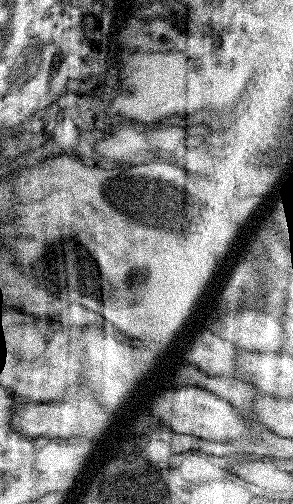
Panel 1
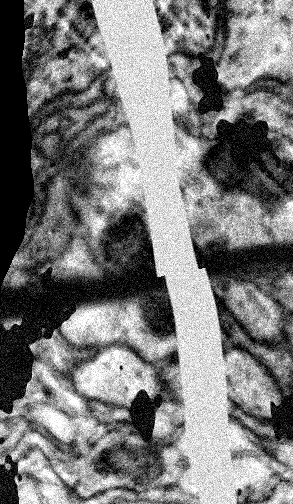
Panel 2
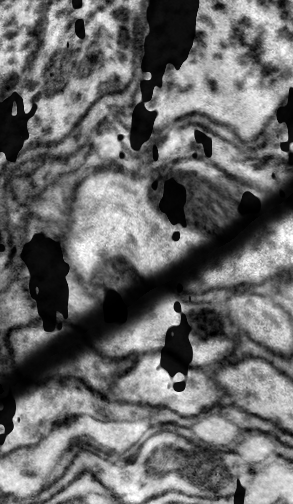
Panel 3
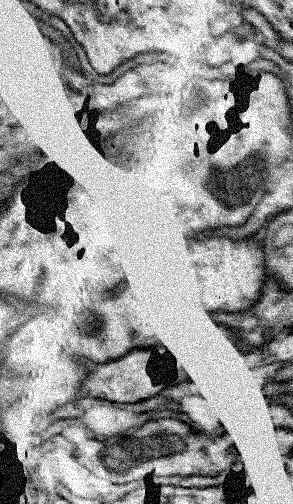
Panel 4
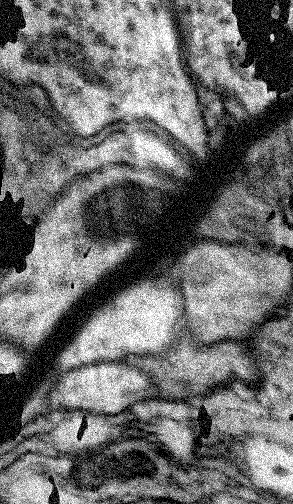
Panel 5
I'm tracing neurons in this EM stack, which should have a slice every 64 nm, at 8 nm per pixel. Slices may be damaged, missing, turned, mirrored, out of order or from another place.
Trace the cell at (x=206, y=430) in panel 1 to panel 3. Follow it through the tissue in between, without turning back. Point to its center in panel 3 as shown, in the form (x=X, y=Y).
(x=257, y=387)

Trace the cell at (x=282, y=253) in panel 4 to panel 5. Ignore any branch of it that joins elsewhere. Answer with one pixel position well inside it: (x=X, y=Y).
(x=247, y=284)

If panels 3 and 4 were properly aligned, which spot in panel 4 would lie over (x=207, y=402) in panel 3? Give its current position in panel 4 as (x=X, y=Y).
(x=107, y=393)

